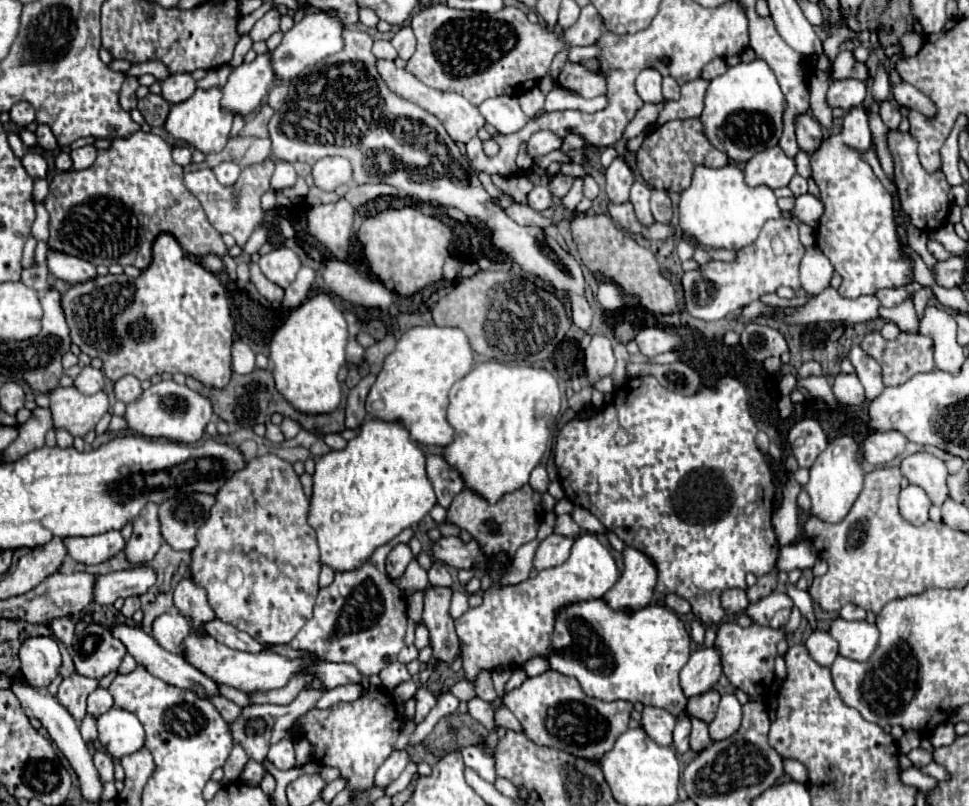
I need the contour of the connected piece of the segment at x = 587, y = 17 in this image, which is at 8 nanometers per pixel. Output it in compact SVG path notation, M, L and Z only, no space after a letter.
M586 5L580 13L580 19L576 21L576 25L572 25L566 33L568 43L570 45L578 45L578 47L588 47L588 45L596 45L598 37L602 37L604 33L604 25L600 21L600 15L596 11L594 5Z

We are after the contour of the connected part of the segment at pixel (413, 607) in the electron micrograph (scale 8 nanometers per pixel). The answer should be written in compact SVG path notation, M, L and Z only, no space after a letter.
M418 591L407 598L407 615L416 624L420 623L423 612L424 592Z

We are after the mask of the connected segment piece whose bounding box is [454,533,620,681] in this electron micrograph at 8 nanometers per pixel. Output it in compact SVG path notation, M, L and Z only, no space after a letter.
M582 533L574 541L566 563L538 571L516 587L500 589L492 585L484 593L484 603L480 607L468 609L454 621L458 639L462 641L462 667L466 679L472 681L482 669L500 669L510 661L522 665L534 655L546 655L556 611L574 601L604 597L618 579L620 571L612 553L596 539L596 535Z

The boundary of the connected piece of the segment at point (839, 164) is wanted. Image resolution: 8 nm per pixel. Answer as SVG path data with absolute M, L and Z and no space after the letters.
M854 107L846 113L842 131L824 139L820 149L810 157L812 177L820 189L824 203L824 215L816 229L816 245L830 259L834 269L842 275L842 285L838 293L848 299L858 299L862 295L874 295L880 289L896 289L914 283L914 257L902 257L902 241L898 241L898 227L894 221L892 195L884 189L880 179L874 175L872 167L860 157L860 151L868 151L872 145L872 135L868 127L868 117L864 107Z

